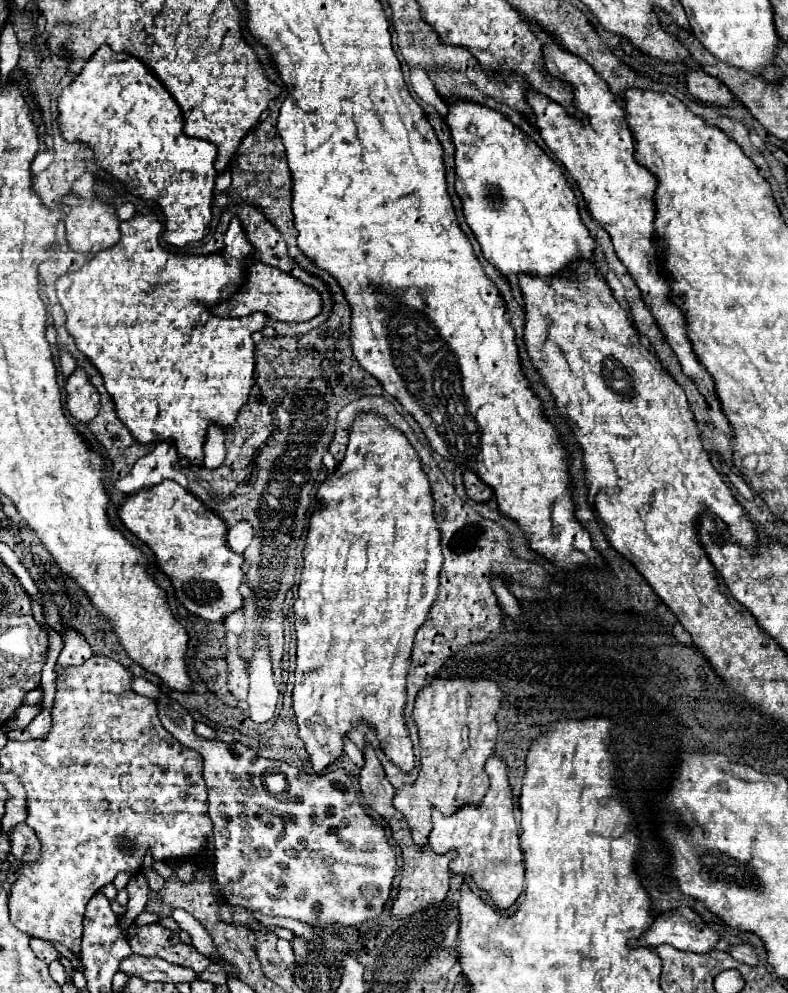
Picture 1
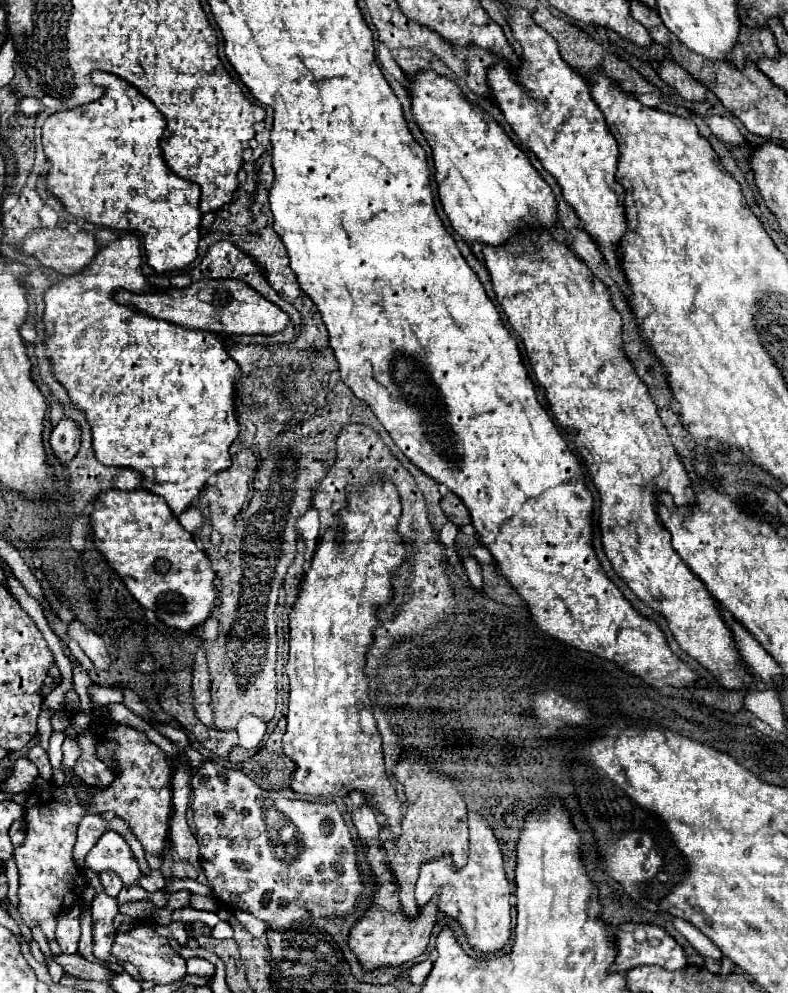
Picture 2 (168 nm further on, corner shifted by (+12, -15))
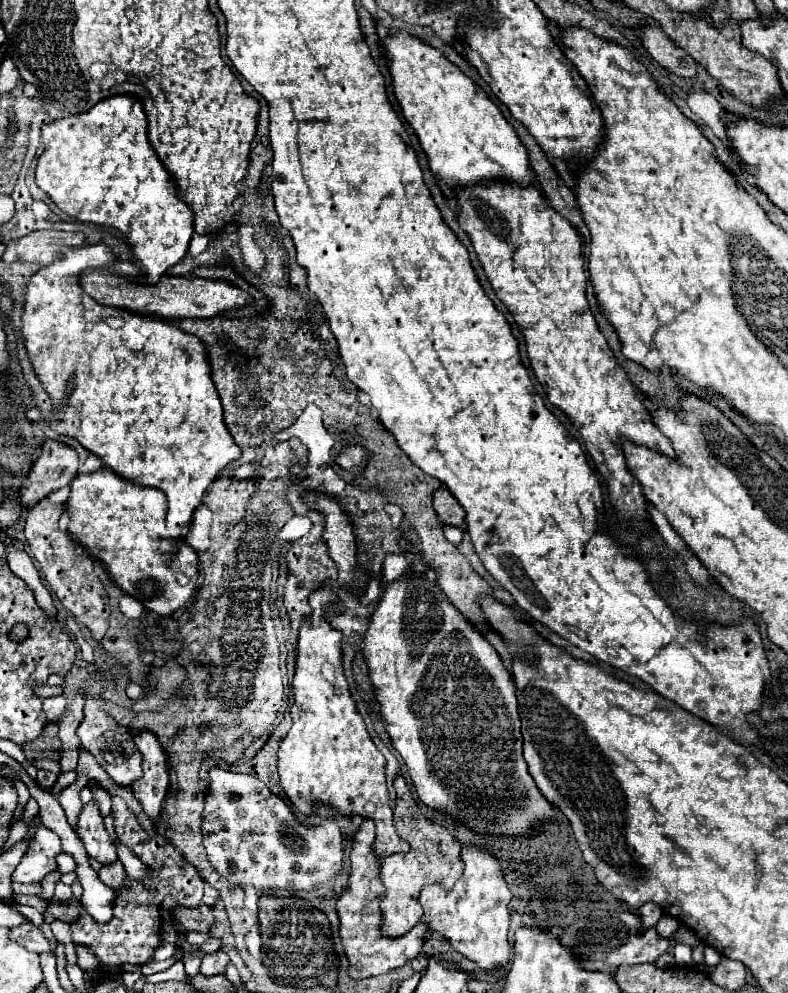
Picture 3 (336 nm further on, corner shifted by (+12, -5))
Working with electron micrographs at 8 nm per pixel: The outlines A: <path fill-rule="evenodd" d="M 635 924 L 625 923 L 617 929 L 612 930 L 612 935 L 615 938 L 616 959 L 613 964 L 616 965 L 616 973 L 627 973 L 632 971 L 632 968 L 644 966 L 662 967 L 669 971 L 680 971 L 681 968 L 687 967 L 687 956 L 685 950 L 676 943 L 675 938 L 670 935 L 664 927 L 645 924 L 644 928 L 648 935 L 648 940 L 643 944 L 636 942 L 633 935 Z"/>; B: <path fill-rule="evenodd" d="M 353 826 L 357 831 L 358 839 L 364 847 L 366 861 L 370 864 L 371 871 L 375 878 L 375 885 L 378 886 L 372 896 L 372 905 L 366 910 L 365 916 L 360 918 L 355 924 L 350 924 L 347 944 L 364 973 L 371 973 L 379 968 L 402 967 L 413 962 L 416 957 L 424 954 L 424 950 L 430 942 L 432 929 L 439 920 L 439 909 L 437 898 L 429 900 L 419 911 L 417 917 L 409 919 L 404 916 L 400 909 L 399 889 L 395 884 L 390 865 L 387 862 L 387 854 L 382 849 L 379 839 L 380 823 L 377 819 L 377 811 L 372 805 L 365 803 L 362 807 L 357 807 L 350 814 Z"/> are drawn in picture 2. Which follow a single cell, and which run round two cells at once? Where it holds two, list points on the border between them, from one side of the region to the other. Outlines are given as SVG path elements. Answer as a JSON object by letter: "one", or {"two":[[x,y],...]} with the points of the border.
{"A":"one","B":"one"}

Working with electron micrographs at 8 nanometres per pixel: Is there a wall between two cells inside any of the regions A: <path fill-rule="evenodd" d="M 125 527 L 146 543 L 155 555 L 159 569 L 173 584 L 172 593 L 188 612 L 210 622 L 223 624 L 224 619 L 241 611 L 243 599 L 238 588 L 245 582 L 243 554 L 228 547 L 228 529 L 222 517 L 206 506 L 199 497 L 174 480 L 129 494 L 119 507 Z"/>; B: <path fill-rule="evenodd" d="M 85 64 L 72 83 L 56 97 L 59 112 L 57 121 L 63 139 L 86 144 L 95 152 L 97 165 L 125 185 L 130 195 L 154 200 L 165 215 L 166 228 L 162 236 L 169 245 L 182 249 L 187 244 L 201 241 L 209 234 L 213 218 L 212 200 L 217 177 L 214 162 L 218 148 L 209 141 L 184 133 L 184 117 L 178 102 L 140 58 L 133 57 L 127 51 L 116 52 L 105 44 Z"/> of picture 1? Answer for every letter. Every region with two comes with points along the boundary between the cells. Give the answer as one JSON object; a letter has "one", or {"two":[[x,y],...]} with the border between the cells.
{"A":"one","B":"one"}

